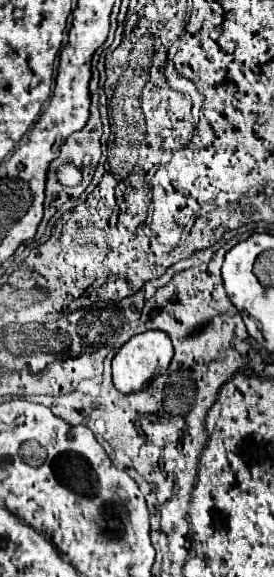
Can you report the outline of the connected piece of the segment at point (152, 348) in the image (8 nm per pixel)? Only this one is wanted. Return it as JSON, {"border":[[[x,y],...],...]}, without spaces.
{"border":[[[146,331],[126,341],[112,359],[112,381],[120,393],[136,393],[162,375],[172,361],[172,341],[162,331]]]}

